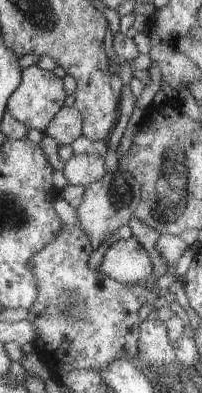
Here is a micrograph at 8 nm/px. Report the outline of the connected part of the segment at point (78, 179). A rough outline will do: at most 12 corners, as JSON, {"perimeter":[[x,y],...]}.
{"perimeter":[[73,154],[63,169],[72,186],[101,181],[104,155]]}

